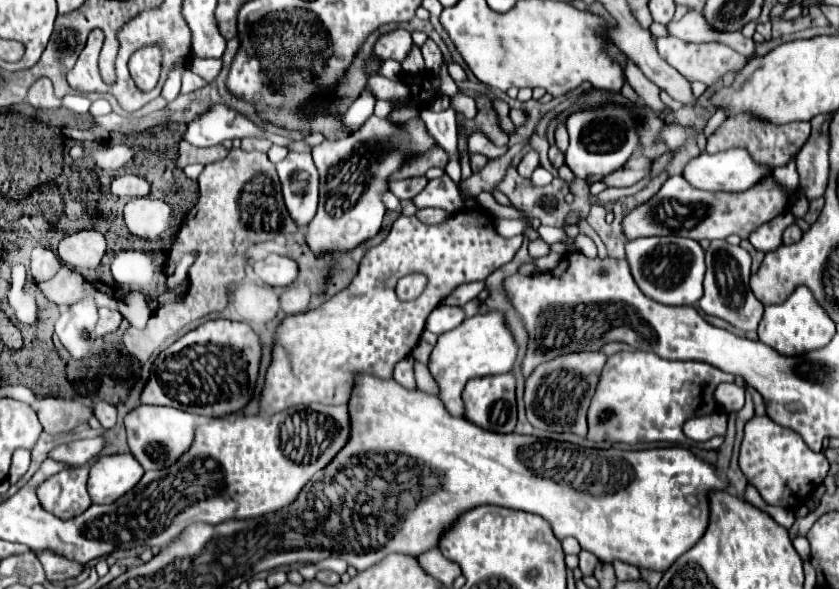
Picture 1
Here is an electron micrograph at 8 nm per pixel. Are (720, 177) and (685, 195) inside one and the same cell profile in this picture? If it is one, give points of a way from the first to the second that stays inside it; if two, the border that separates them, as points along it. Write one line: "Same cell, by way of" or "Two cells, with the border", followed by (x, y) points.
Two cells, with the border (682, 175), (683, 178), (687, 179), (688, 185), (709, 192), (744, 192), (751, 188), (751, 186), (756, 186), (765, 178)

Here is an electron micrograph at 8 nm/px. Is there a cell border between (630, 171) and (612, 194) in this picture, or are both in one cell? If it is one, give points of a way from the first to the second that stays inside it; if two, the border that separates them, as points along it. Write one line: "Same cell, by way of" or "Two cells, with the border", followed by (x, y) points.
Two cells, with the border (608, 187), (628, 188), (634, 186), (635, 184), (638, 184), (643, 178), (647, 178)

